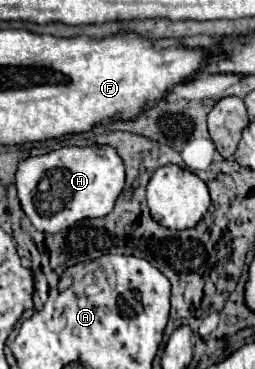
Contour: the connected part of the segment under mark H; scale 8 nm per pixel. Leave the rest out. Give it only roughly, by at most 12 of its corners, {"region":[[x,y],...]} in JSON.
{"region":[[62,146],[16,170],[24,214],[58,232],[112,212],[112,146]]}

